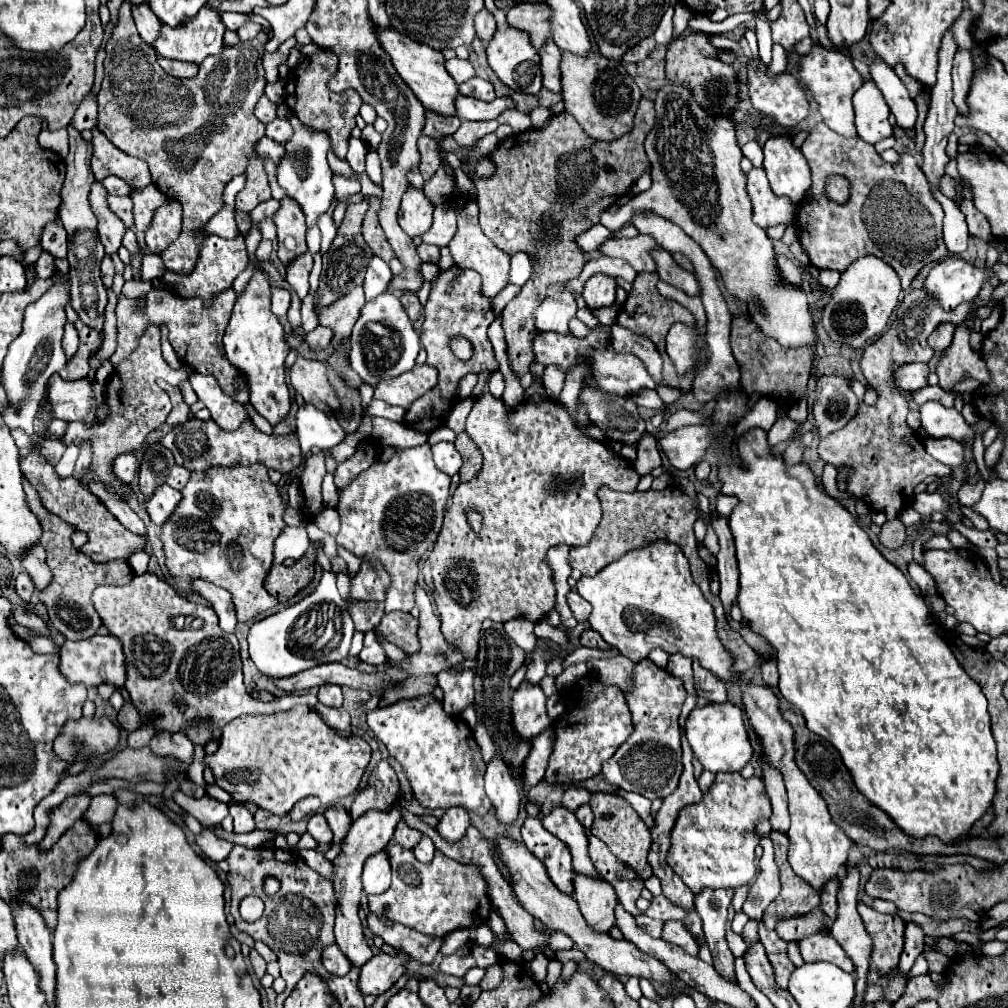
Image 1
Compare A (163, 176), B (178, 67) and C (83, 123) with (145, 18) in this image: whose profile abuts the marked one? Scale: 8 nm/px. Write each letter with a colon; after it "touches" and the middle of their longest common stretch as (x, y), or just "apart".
A: touches (136, 27)
B: apart
C: apart

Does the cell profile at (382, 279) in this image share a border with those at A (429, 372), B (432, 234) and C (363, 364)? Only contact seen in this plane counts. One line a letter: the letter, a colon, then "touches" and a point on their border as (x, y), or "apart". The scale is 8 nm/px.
A: apart
B: apart
C: touches (377, 296)

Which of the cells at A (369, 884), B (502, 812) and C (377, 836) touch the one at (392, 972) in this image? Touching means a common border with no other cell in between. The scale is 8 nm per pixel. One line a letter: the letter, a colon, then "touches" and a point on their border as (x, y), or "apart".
A: apart
B: apart
C: touches (367, 961)

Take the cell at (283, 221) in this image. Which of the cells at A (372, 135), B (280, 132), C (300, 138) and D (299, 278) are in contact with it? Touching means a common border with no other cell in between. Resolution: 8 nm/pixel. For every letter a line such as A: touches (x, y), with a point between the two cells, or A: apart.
A: apart
B: apart
C: touches (300, 209)
D: touches (295, 257)

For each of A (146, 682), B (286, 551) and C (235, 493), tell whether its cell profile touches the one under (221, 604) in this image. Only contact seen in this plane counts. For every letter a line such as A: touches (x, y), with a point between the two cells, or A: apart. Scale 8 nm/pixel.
A: touches (218, 619)
B: apart
C: touches (217, 586)

